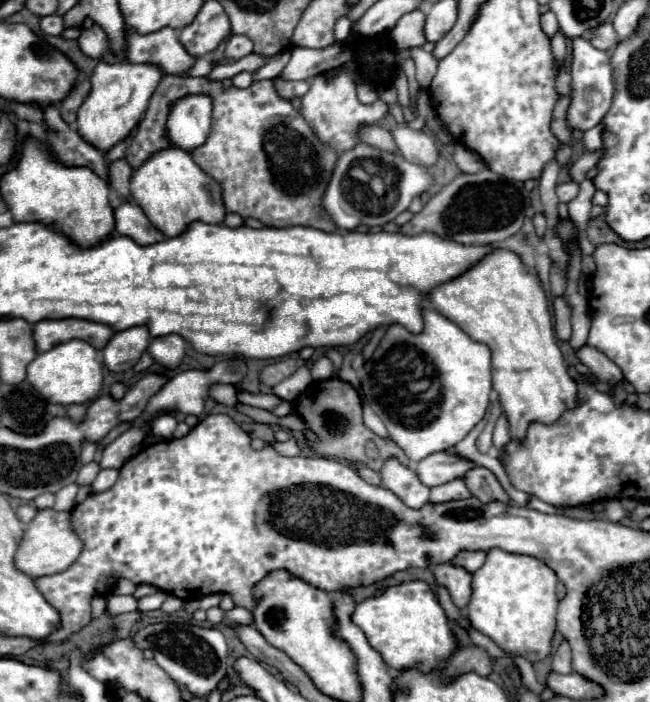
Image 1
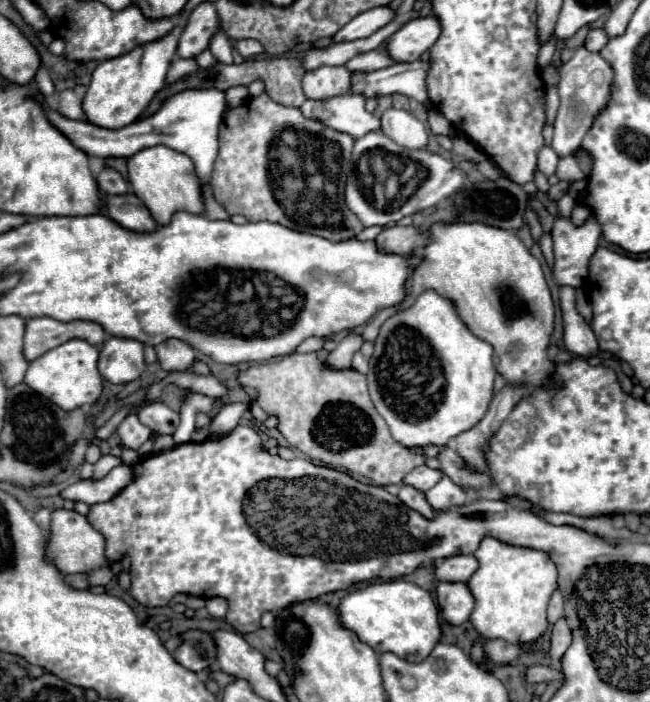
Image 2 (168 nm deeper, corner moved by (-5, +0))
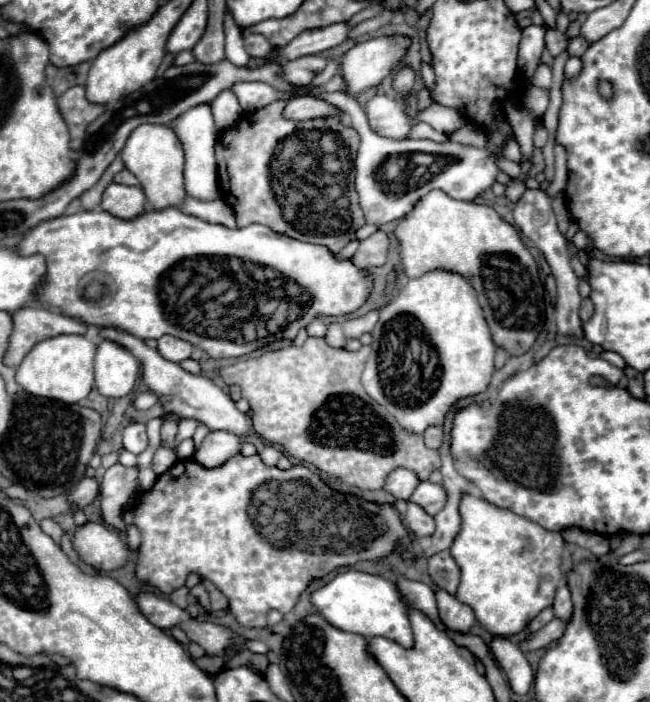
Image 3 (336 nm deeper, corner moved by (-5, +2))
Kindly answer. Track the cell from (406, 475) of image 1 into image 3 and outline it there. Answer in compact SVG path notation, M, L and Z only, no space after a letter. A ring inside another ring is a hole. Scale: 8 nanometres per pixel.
M407 503L405 521L417 537L425 537L435 531L435 519L423 507L417 507L417 503Z

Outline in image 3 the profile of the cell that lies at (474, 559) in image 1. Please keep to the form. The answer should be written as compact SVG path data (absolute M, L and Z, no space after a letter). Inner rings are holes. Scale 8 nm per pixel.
M441 551L429 559L429 577L437 587L455 593L459 587L461 569L457 567L449 551Z

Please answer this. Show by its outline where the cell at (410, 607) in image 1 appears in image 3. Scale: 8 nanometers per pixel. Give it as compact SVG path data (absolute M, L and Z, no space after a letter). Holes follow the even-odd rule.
M343 571L333 581L329 581L323 589L317 589L311 595L313 605L333 627L349 633L363 635L365 639L385 637L401 643L401 647L413 647L413 631L409 623L409 609L403 603L401 595L397 595L397 587L393 581L383 579L379 575L369 575L361 571Z

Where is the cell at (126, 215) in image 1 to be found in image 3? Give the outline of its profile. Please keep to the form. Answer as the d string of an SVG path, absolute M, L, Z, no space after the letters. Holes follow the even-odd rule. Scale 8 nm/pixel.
M111 183L105 193L101 207L119 219L133 219L133 215L141 215L145 211L145 195L141 187L127 187L119 183Z

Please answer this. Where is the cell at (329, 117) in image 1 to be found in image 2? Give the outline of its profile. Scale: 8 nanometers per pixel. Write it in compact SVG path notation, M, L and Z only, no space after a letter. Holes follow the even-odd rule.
M321 65L317 69L305 71L301 83L309 99L329 99L349 91L349 77L351 73L345 67Z

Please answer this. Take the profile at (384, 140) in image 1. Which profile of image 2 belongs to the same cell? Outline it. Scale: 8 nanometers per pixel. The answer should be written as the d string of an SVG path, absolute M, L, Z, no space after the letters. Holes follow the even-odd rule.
M337 95L323 101L307 99L301 113L307 119L313 117L331 129L349 133L353 139L379 129L379 119L365 109L365 99L357 95Z

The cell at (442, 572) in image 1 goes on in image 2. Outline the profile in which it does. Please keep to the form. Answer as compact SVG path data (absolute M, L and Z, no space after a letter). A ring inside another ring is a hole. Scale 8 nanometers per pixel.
M439 583L437 585L437 603L441 617L451 625L463 625L473 611L473 595L465 583Z

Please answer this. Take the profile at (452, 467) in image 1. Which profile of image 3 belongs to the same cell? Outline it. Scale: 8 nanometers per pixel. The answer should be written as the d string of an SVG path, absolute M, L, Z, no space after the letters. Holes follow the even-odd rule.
M397 469L393 471L387 481L385 481L385 491L389 491L395 499L409 499L409 495L413 495L417 483L421 483L421 479L417 479L415 471L409 469Z

